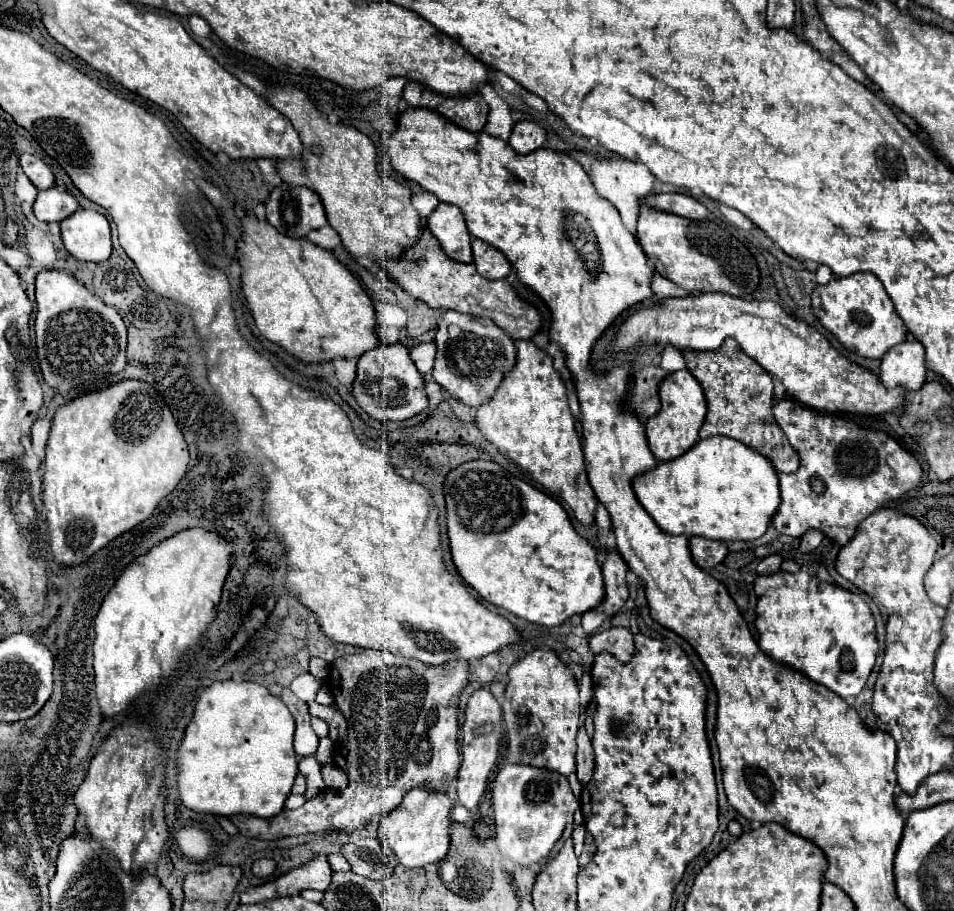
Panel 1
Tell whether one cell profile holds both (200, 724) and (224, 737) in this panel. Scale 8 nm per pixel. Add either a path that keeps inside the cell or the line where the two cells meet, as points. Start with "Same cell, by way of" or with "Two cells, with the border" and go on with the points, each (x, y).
Same cell, by way of (212, 729)

